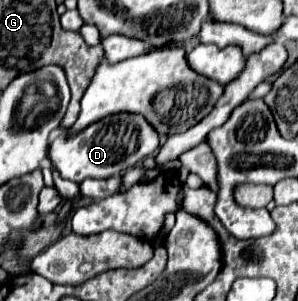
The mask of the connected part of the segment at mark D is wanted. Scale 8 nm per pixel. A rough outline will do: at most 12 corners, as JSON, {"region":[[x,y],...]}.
{"region":[[115,113],[49,145],[63,179],[109,179],[157,153],[143,115]]}

